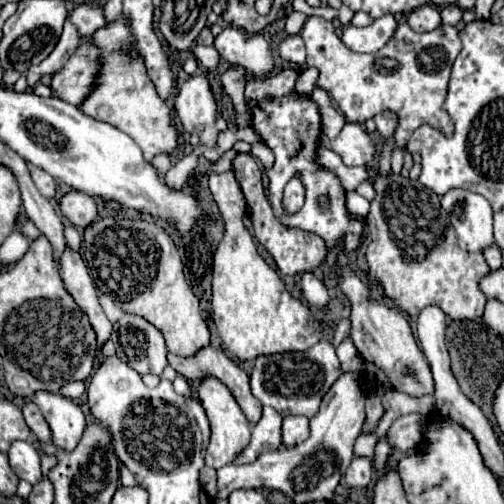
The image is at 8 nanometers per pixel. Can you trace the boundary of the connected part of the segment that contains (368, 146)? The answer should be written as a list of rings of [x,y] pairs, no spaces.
[[[346,122],[342,132],[334,140],[328,140],[322,134],[320,146],[340,154],[346,166],[368,166],[376,156],[376,144],[372,142],[364,126],[356,122]]]

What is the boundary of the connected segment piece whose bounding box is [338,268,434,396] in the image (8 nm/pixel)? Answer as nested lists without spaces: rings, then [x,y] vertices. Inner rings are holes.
[[[340,268],[338,276],[340,276],[342,292],[346,292],[346,296],[352,302],[350,338],[352,338],[354,346],[358,348],[358,352],[362,354],[362,358],[370,360],[378,368],[382,368],[386,372],[388,380],[390,380],[390,386],[400,390],[400,392],[406,392],[408,396],[422,396],[422,394],[434,392],[434,380],[432,380],[428,362],[424,360],[424,354],[416,346],[416,340],[414,340],[412,330],[408,326],[406,314],[402,314],[394,306],[390,308],[386,304],[372,302],[372,298],[370,298],[370,284],[364,278],[360,278],[358,274],[354,274],[352,268]],[[406,366],[410,366],[414,370],[416,378],[404,376],[404,368]]]

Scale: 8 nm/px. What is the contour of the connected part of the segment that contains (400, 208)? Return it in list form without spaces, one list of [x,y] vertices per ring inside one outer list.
[[[394,174],[390,178],[376,178],[374,188],[376,198],[366,216],[372,236],[366,250],[366,278],[372,284],[380,284],[384,296],[412,318],[430,304],[440,306],[454,320],[482,316],[486,296],[480,292],[478,280],[488,272],[488,264],[480,252],[460,250],[456,230],[440,208],[440,198],[418,180],[412,182]]]

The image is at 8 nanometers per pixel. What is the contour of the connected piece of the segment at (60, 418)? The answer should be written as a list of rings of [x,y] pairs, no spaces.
[[[38,391],[33,402],[40,406],[52,430],[52,442],[64,452],[72,452],[86,428],[85,415],[79,404],[60,393]]]

